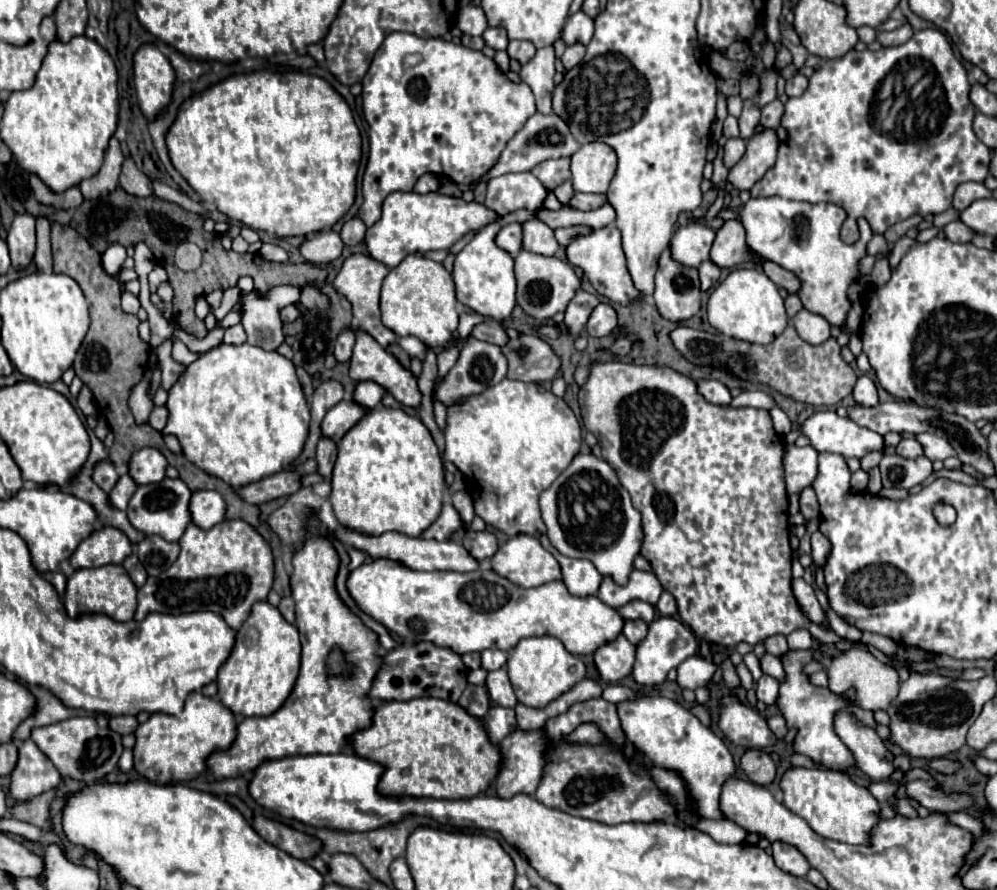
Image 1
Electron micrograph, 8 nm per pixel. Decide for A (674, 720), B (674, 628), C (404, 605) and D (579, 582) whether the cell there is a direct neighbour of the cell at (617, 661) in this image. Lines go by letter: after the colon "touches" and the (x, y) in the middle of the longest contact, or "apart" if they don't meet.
A: apart
B: touches (635, 659)
C: touches (607, 642)
D: apart

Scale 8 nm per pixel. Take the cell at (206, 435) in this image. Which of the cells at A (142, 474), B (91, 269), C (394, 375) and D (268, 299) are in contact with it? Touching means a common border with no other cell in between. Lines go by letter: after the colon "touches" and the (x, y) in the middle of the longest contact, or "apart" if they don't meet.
A: apart
B: touches (206, 472)
C: apart
D: touches (260, 347)

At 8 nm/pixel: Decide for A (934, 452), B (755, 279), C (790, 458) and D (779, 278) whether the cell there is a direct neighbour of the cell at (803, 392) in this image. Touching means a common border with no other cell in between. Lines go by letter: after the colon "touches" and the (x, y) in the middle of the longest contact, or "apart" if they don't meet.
A: apart
B: touches (748, 340)
C: apart
D: apart

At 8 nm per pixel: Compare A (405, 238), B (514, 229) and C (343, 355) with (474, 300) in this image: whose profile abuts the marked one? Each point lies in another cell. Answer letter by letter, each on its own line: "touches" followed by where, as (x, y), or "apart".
A: touches (488, 223)
B: touches (495, 236)
C: apart

